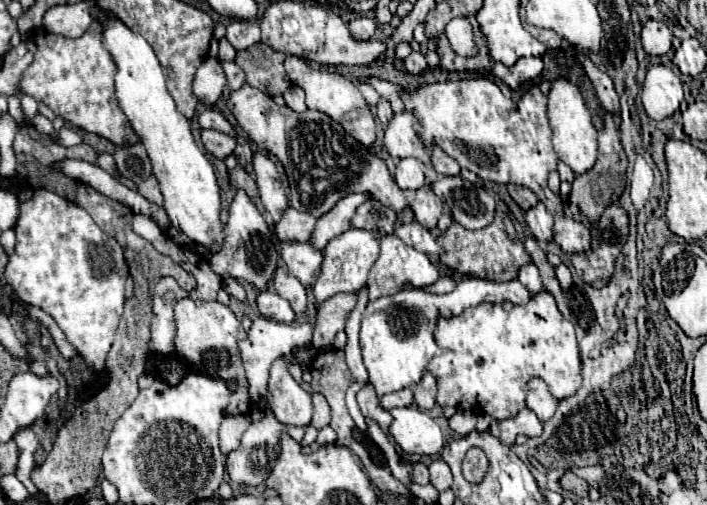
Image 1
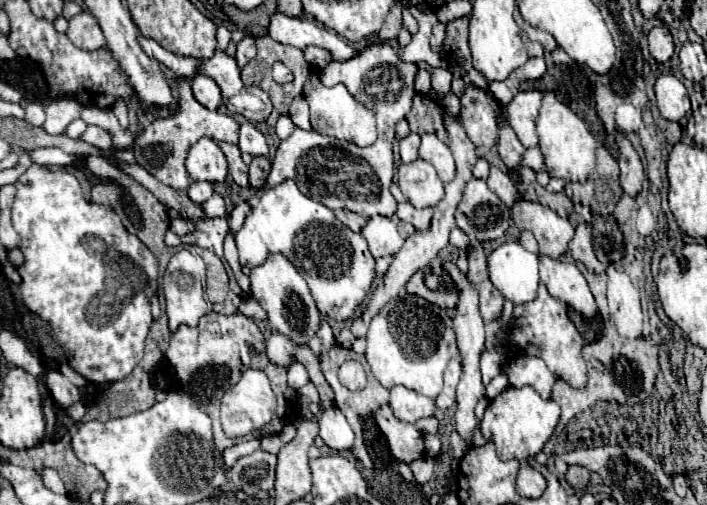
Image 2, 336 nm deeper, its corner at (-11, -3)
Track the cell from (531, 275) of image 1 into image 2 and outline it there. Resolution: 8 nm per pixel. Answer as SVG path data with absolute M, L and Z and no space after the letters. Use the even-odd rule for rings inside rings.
M504 242L488 256L490 282L512 304L536 298L538 256L524 250L518 242Z

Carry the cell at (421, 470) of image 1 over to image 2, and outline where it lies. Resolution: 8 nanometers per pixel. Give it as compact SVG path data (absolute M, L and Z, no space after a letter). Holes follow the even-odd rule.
M428 456L414 460L414 462L410 462L410 470L414 472L414 478L418 484L426 484L434 474L434 460Z

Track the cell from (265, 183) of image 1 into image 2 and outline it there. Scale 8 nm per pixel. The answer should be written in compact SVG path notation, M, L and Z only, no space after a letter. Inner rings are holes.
M292 180L278 184L272 190L260 188L252 198L252 214L236 232L240 264L248 268L262 266L272 254L284 254L308 282L314 302L322 316L346 322L366 300L376 278L374 256L368 250L362 234L344 226L336 214L324 204L304 196Z

